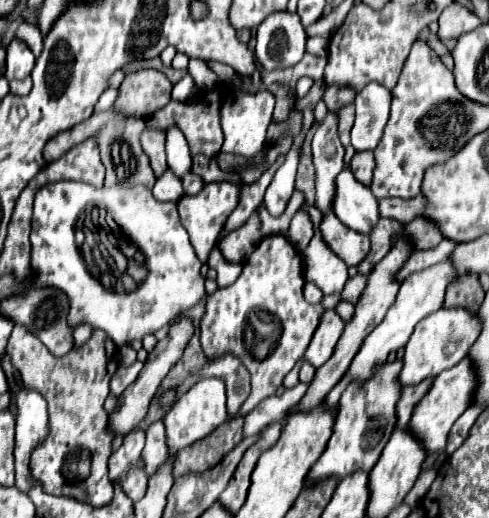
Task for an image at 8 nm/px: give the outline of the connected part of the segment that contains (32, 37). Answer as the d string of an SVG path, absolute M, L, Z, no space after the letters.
M22 22L16 30L16 38L20 38L22 42L28 42L28 48L32 48L32 54L38 58L42 52L42 38L40 32L36 32L36 24L34 22Z

